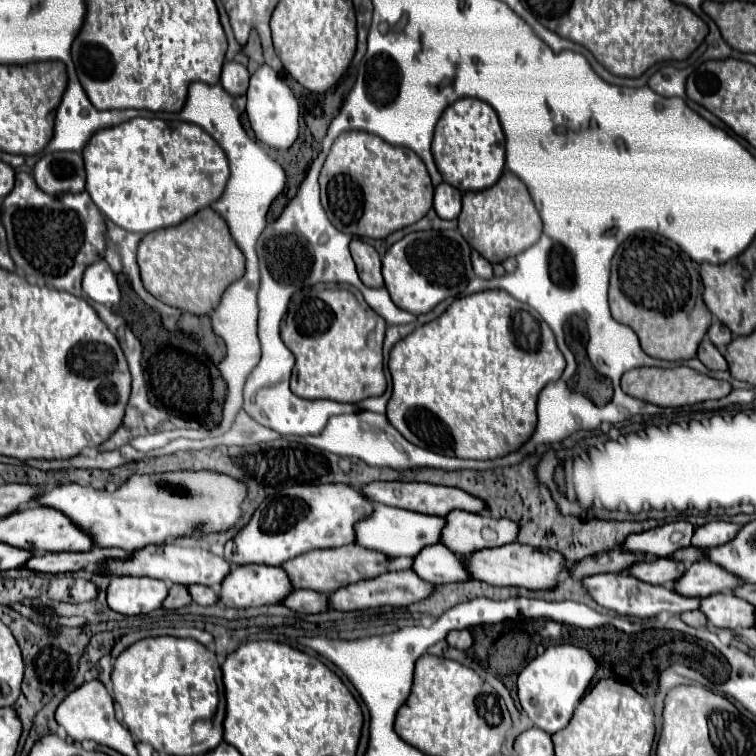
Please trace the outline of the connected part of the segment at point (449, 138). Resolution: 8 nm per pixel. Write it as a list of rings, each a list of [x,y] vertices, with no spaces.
[[[471,97],[451,103],[435,127],[433,157],[443,181],[463,193],[495,185],[505,169],[505,135],[493,107]]]

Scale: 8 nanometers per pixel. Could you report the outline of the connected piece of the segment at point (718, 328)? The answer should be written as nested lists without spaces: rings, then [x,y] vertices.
[[[713,319],[713,325],[711,325],[707,337],[713,341],[713,345],[715,345],[719,351],[723,351],[723,349],[727,347],[727,343],[731,343],[733,333],[731,333],[719,319]]]

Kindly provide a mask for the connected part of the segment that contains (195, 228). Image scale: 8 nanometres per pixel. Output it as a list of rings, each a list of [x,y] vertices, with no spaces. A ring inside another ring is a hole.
[[[211,207],[181,225],[147,233],[139,243],[137,263],[143,285],[153,297],[193,315],[211,313],[225,289],[245,275],[245,255],[233,241],[227,223]]]

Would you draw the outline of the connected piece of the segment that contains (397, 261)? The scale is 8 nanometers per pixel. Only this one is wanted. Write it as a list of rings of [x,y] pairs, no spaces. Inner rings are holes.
[[[417,231],[397,241],[383,257],[385,287],[393,303],[413,315],[429,313],[447,297],[457,297],[465,291],[473,273],[471,247],[459,231]]]

